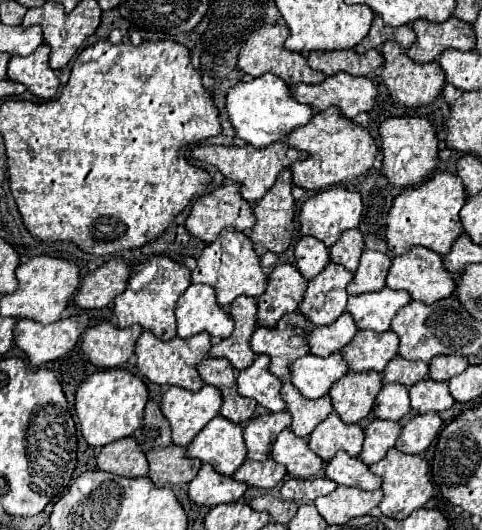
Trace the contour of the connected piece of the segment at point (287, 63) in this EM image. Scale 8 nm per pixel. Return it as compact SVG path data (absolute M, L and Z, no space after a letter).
M273 24L273 26L263 26L261 30L253 32L249 36L249 40L243 44L241 52L239 52L239 62L237 66L241 66L241 70L245 70L251 76L263 76L263 74L277 74L279 78L283 78L289 86L295 84L318 84L326 78L326 75L311 69L307 63L307 58L303 58L299 52L291 52L285 50L285 40L289 36L289 28L285 24Z

